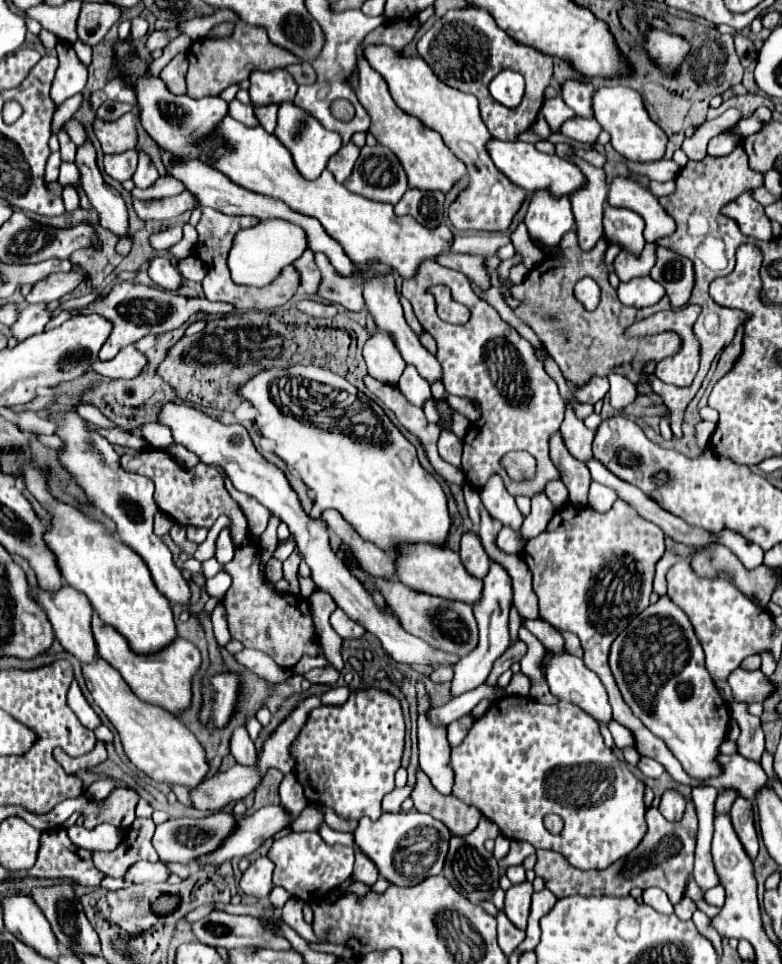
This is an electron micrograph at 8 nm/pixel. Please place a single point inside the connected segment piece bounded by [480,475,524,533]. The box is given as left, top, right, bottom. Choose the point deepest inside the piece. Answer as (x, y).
(499, 503)

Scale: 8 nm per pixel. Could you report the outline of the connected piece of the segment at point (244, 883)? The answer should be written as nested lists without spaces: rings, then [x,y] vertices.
[[[260,857],[252,861],[250,867],[242,873],[240,879],[242,891],[252,897],[268,897],[268,893],[274,887],[272,871],[274,871],[274,863],[270,863],[268,857]]]

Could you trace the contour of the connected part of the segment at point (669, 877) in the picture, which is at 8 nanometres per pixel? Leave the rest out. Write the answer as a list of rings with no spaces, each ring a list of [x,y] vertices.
[[[688,799],[682,821],[666,821],[656,807],[650,807],[646,811],[646,823],[648,823],[648,831],[646,831],[642,843],[638,843],[638,847],[628,855],[626,865],[624,865],[624,859],[618,859],[608,869],[584,871],[584,869],[574,869],[564,857],[560,857],[560,853],[554,853],[550,849],[538,849],[536,851],[538,861],[536,861],[534,871],[538,877],[542,877],[546,881],[546,889],[550,889],[558,899],[568,897],[568,895],[624,897],[634,887],[640,887],[640,889],[660,887],[666,891],[670,903],[676,905],[684,897],[686,881],[692,875],[694,845],[696,845],[696,831],[698,831],[694,801]]]

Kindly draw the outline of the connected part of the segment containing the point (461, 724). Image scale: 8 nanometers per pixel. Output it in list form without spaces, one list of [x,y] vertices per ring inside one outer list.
[[[466,713],[466,717],[460,717],[460,721],[454,721],[454,723],[448,725],[448,741],[450,741],[452,747],[462,743],[462,739],[466,737],[468,729],[472,727],[472,723],[474,723],[472,713]]]

